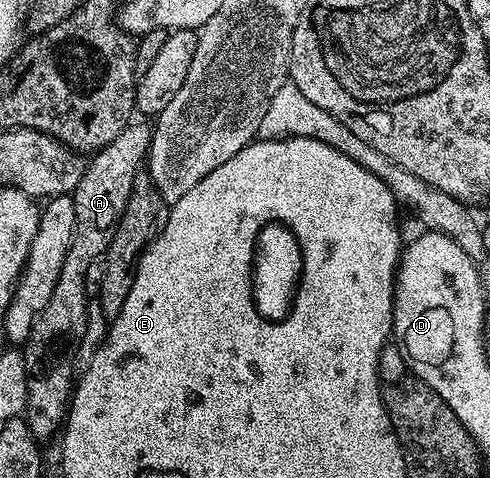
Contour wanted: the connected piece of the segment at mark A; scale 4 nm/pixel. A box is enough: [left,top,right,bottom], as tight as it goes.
[22,119,153,443]

